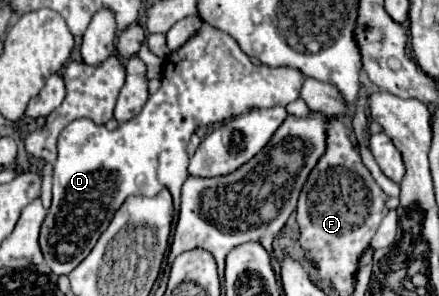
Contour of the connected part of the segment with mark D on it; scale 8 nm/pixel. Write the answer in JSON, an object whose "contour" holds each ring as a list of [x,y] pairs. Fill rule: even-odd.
{"contour":[[[204,23],[200,31],[178,51],[170,53],[164,63],[164,75],[162,75],[162,87],[150,95],[144,109],[130,121],[122,123],[118,129],[108,131],[104,125],[96,125],[90,119],[78,119],[72,121],[58,137],[58,161],[54,163],[54,175],[52,175],[52,207],[42,223],[40,231],[40,247],[44,253],[46,265],[56,275],[68,275],[72,269],[76,269],[82,259],[92,251],[98,237],[106,231],[110,225],[110,219],[118,211],[118,207],[124,203],[128,195],[146,191],[148,195],[158,195],[158,191],[168,189],[174,197],[174,203],[178,205],[180,187],[188,179],[188,155],[186,145],[190,135],[200,125],[212,125],[218,121],[232,119],[236,115],[244,115],[252,109],[268,109],[268,107],[286,107],[288,103],[296,101],[300,97],[304,75],[296,69],[288,67],[266,67],[260,63],[254,63],[240,47],[238,43],[218,31],[216,27]]]}

